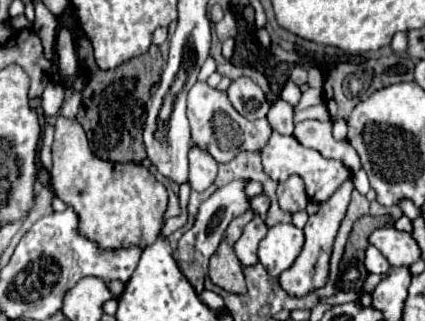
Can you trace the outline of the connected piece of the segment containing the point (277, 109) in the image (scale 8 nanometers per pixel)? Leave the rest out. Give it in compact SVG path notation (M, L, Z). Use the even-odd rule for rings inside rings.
M284 100L274 102L270 112L268 112L268 122L270 122L272 130L278 132L278 134L292 134L292 130L294 130L294 126L292 126L292 106Z

